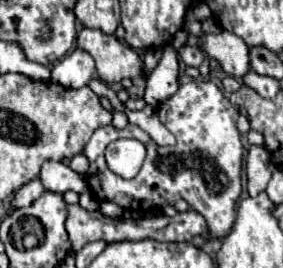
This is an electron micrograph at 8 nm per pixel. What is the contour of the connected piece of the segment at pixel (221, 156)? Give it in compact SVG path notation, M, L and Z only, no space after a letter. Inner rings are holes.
M192 79L184 83L174 97L158 107L158 117L168 131L174 133L176 145L160 147L138 125L128 123L124 129L116 129L112 123L98 127L82 153L90 161L86 173L88 187L100 201L112 201L128 211L152 211L164 205L174 205L176 199L184 199L194 211L206 219L208 235L214 239L226 239L234 229L236 203L242 193L242 143L238 131L238 111L228 97L206 79ZM120 137L134 137L146 145L146 161L134 179L122 179L106 167L104 149L108 143Z

